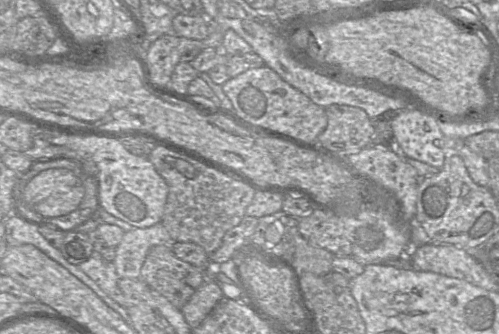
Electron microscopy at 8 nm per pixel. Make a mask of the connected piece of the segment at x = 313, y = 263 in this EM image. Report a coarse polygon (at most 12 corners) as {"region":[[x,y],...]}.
{"region":[[291,227],[292,263],[300,272],[332,272],[332,252],[311,244]]}

